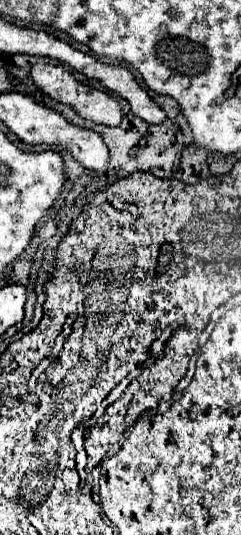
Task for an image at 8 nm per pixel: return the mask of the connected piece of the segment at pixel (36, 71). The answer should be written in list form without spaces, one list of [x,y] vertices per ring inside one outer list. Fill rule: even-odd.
[[[49,63],[47,65],[33,65],[31,67],[31,77],[33,77],[35,85],[43,93],[47,93],[51,99],[55,99],[59,103],[65,103],[65,105],[73,107],[83,119],[87,119],[91,123],[103,123],[103,125],[119,125],[121,123],[123,113],[121,113],[119,103],[113,97],[109,97],[105,91],[79,83],[65,67],[61,67],[61,65],[49,65]]]

